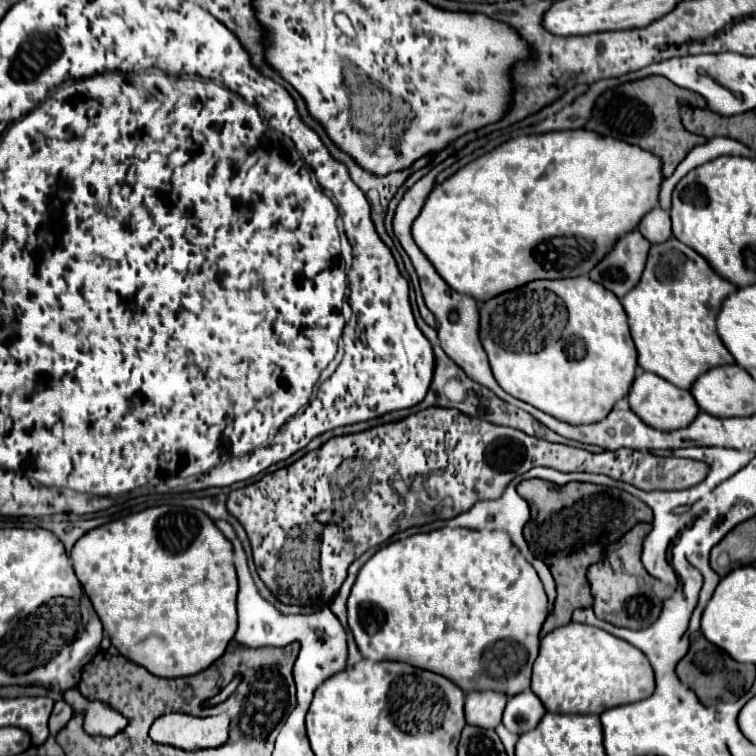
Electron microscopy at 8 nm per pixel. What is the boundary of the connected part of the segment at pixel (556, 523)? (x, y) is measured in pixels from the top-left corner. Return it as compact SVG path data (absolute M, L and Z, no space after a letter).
M528 479L528 481L518 483L518 495L522 499L526 499L530 505L530 521L524 527L524 539L528 541L530 551L548 565L548 569L556 581L556 601L554 601L554 607L548 611L548 617L540 631L540 637L544 637L548 631L554 631L556 627L566 625L572 619L574 609L592 607L592 593L590 593L590 587L586 581L588 567L592 563L600 561L604 547L618 541L630 527L634 527L640 521L650 523L652 509L626 491L592 485L592 483L568 483L568 485L560 487L560 485L542 481L542 479Z

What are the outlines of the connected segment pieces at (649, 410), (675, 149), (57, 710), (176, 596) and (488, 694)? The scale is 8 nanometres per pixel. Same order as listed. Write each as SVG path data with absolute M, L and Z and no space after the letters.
M646 371L636 373L636 379L634 379L634 383L630 387L630 393L628 393L628 403L630 403L630 409L644 423L648 423L656 429L668 429L668 431L688 425L700 413L700 407L692 399L690 391L678 389L672 383L668 383L666 379L654 375L654 373L646 373Z
M660 75L644 77L638 81L630 81L624 85L618 85L614 89L606 89L594 103L590 121L584 125L584 129L610 135L614 139L622 139L630 145L638 145L650 153L656 153L662 159L662 175L670 177L674 173L674 167L686 157L686 153L694 147L704 143L704 137L696 137L694 133L688 133L678 115L678 103L680 101L680 87L676 87L672 81Z
M64 699L56 701L54 709L52 709L52 715L50 715L50 733L56 735L58 729L72 719L72 715L74 715L74 711L72 711L72 707Z
M158 505L132 513L82 535L70 551L70 557L112 645L152 675L186 677L204 671L222 657L236 633L238 577L232 543L204 511Z
M470 691L466 695L466 721L476 727L494 729L502 721L508 697L500 691Z

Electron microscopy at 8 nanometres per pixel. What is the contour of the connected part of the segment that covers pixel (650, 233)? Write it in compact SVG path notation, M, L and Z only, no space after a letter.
M656 205L644 219L638 223L638 231L650 241L650 243L662 243L672 235L670 231L670 213L664 211L660 205Z

